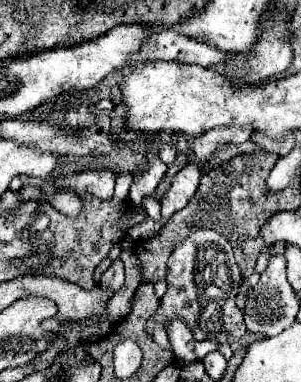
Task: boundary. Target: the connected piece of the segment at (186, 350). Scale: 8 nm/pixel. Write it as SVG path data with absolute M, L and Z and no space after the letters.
M173 321L173 323L167 327L167 333L169 333L169 341L171 341L171 345L173 345L175 359L177 359L181 365L187 365L187 363L197 361L197 355L195 355L195 339L193 339L191 331L185 327L185 323Z

